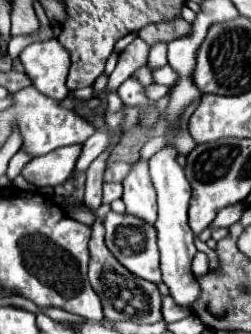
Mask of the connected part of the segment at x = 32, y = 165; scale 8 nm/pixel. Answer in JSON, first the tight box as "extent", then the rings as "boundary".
{"extent":[22,144,80,188],"boundary":[[[76,144],[66,146],[66,148],[56,148],[54,152],[46,156],[32,158],[22,168],[22,176],[36,188],[46,188],[46,186],[54,188],[68,180],[78,154],[80,154],[80,146]]]}

